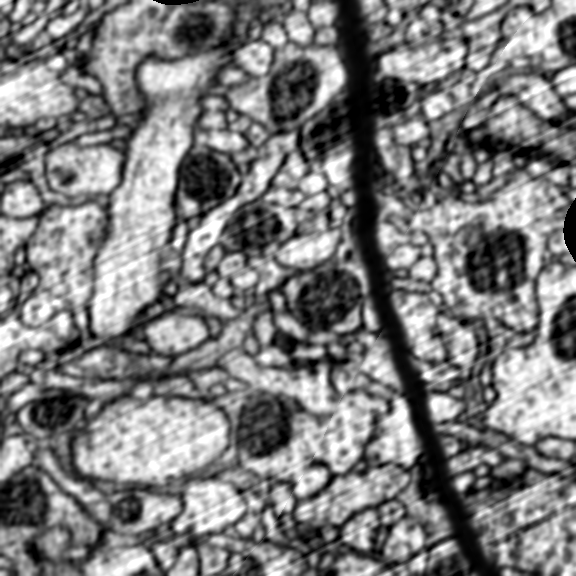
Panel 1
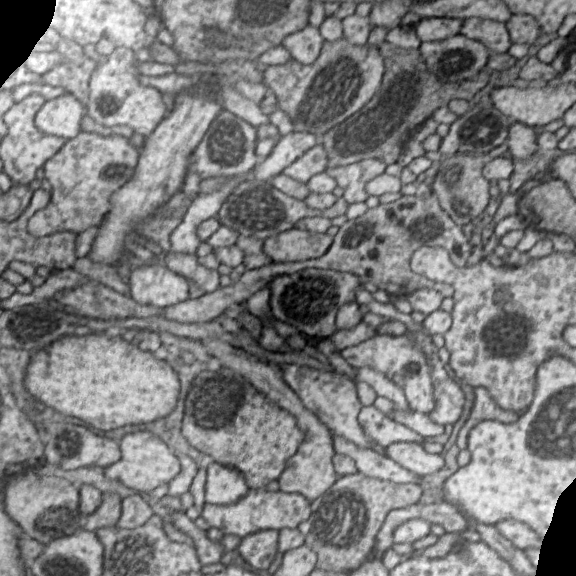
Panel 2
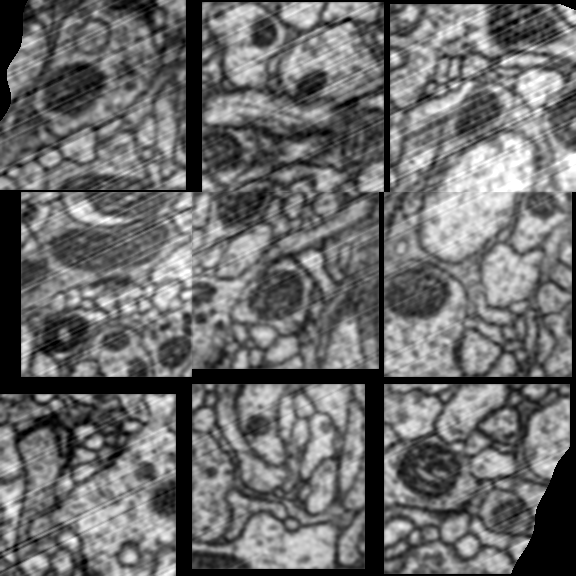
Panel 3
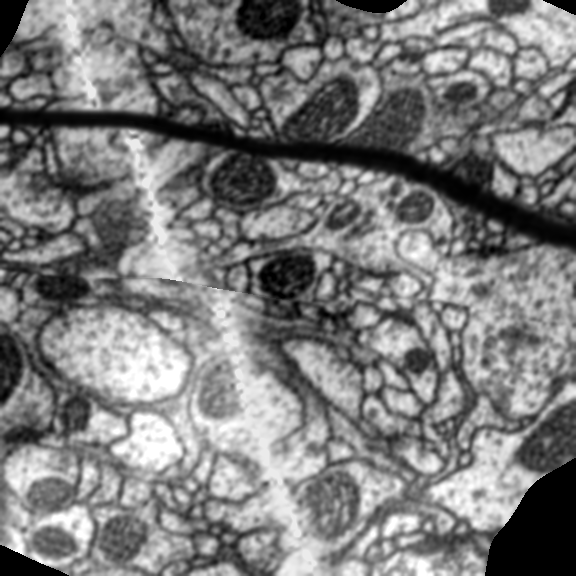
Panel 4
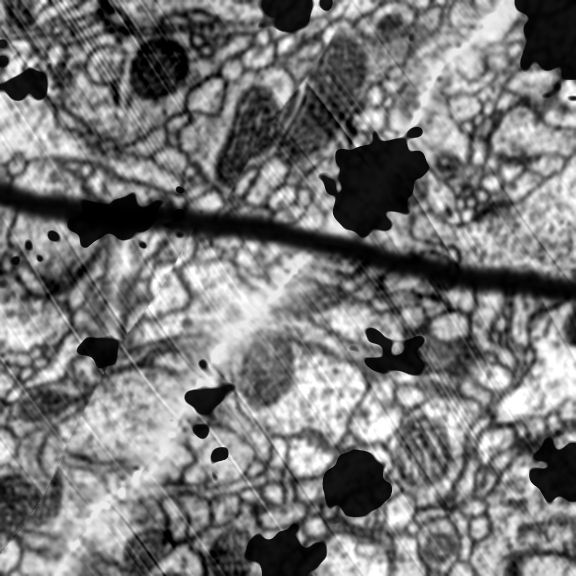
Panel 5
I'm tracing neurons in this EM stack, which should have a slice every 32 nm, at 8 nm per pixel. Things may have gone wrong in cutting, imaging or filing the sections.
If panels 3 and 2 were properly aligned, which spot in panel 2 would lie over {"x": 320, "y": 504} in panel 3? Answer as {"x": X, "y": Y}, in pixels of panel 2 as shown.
{"x": 431, "y": 468}

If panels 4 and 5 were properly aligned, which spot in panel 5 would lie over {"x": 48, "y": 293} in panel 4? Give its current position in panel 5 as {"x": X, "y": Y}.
{"x": 35, "y": 419}

